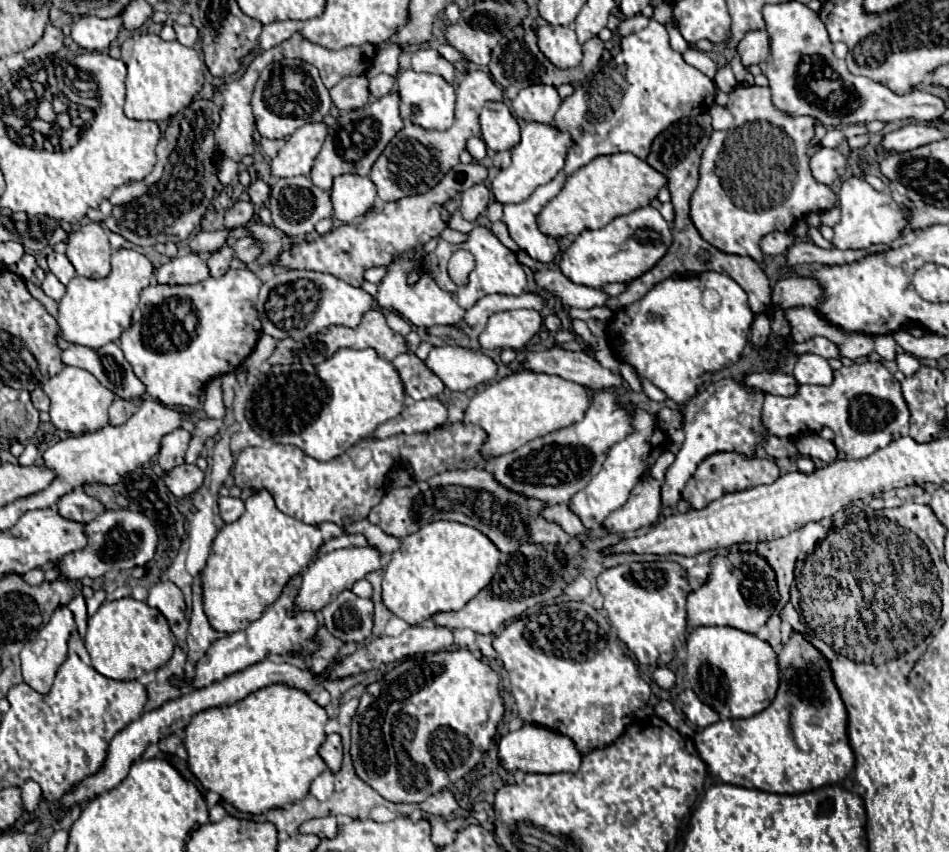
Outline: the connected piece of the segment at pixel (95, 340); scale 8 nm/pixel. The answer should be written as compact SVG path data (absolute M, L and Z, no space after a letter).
M116 250L112 254L112 272L104 280L90 280L76 276L68 282L64 298L58 302L58 330L70 344L80 344L92 350L108 342L116 342L130 326L132 312L138 306L140 292L150 284L152 262L136 250Z

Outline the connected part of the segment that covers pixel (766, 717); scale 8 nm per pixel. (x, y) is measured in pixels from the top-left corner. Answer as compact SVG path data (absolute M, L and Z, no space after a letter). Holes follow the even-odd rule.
M792 632L790 640L778 654L780 668L780 688L772 704L750 718L728 718L720 720L694 734L694 744L700 758L706 762L710 774L726 784L736 784L744 788L758 788L776 794L800 794L826 784L842 782L854 770L854 752L848 740L848 712L840 698L840 692L832 680L832 670L828 660L816 650L800 632ZM792 712L802 712L806 718L806 728L802 736L794 734Z

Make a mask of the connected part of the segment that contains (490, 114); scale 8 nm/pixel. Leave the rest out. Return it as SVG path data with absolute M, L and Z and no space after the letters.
M490 102L480 114L482 140L494 152L512 150L520 142L520 126L504 102Z

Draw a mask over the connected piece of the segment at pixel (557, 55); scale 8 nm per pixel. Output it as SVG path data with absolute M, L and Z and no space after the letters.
M540 26L536 30L538 46L542 54L558 68L574 68L582 60L582 46L576 40L574 30L566 26Z

